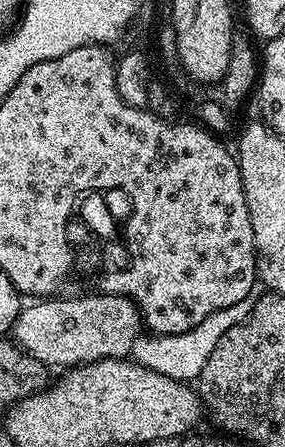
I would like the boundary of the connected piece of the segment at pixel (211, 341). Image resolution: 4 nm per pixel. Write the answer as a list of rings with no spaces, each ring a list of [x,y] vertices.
[[[249,298],[244,301],[236,301],[236,305],[228,305],[228,309],[220,309],[200,325],[188,329],[188,333],[176,333],[175,335],[155,335],[153,333],[143,334],[142,338],[136,341],[132,352],[132,358],[135,363],[144,365],[156,373],[164,373],[164,377],[181,379],[183,381],[197,380],[198,375],[204,369],[204,364],[208,357],[212,357],[212,349],[216,349],[216,341],[224,337],[232,325],[240,325],[250,316],[250,311],[254,307],[254,299]]]

